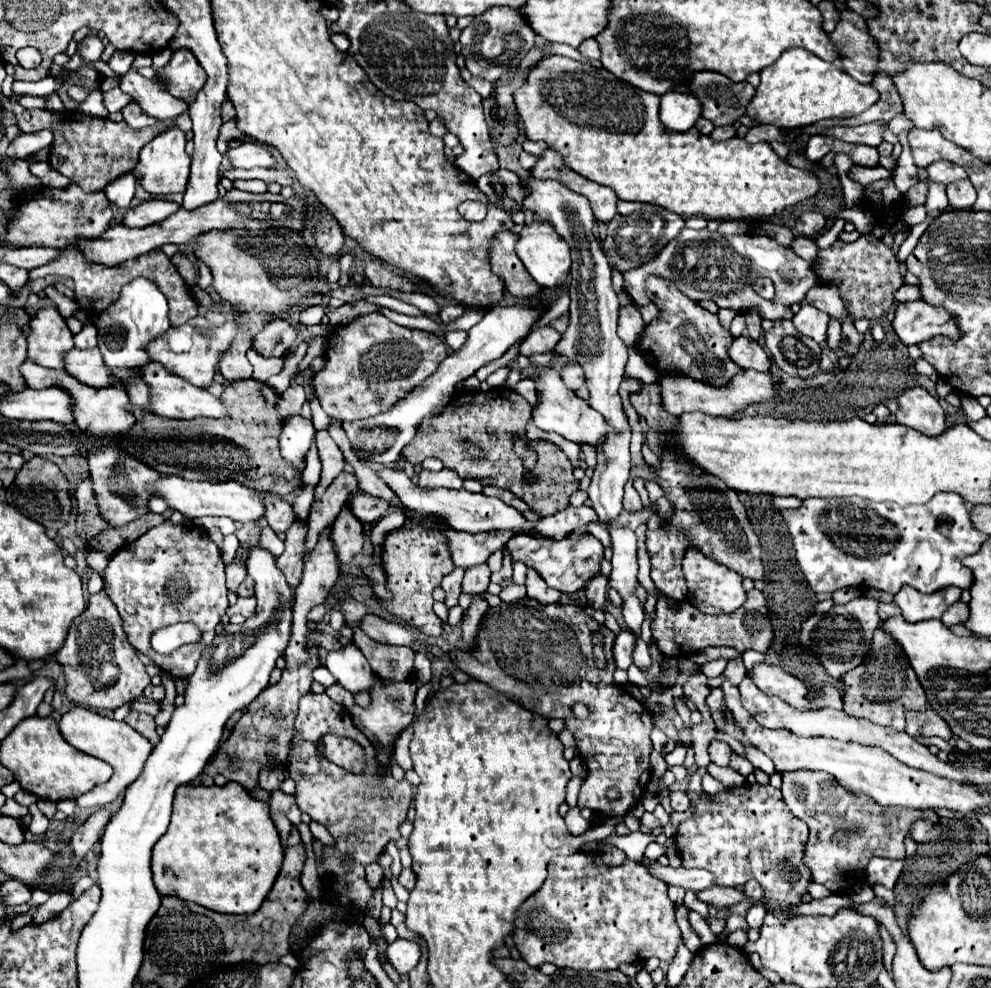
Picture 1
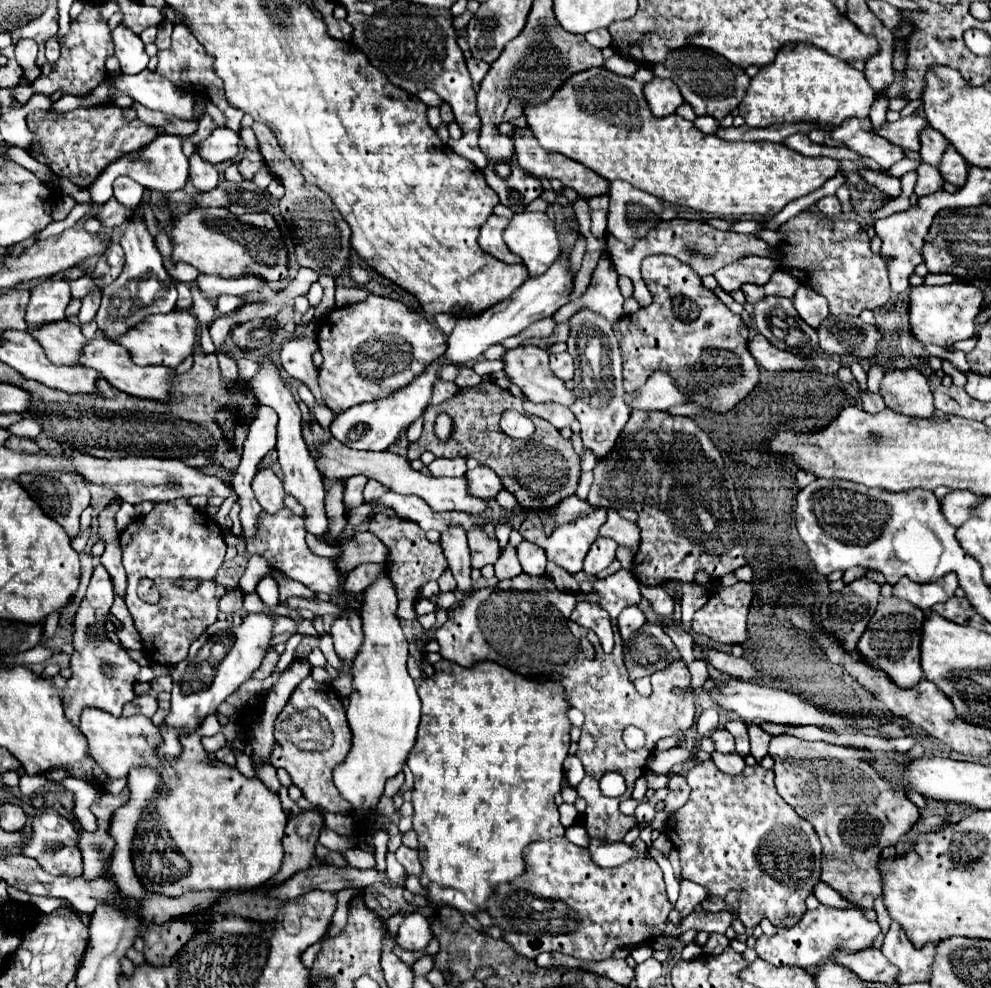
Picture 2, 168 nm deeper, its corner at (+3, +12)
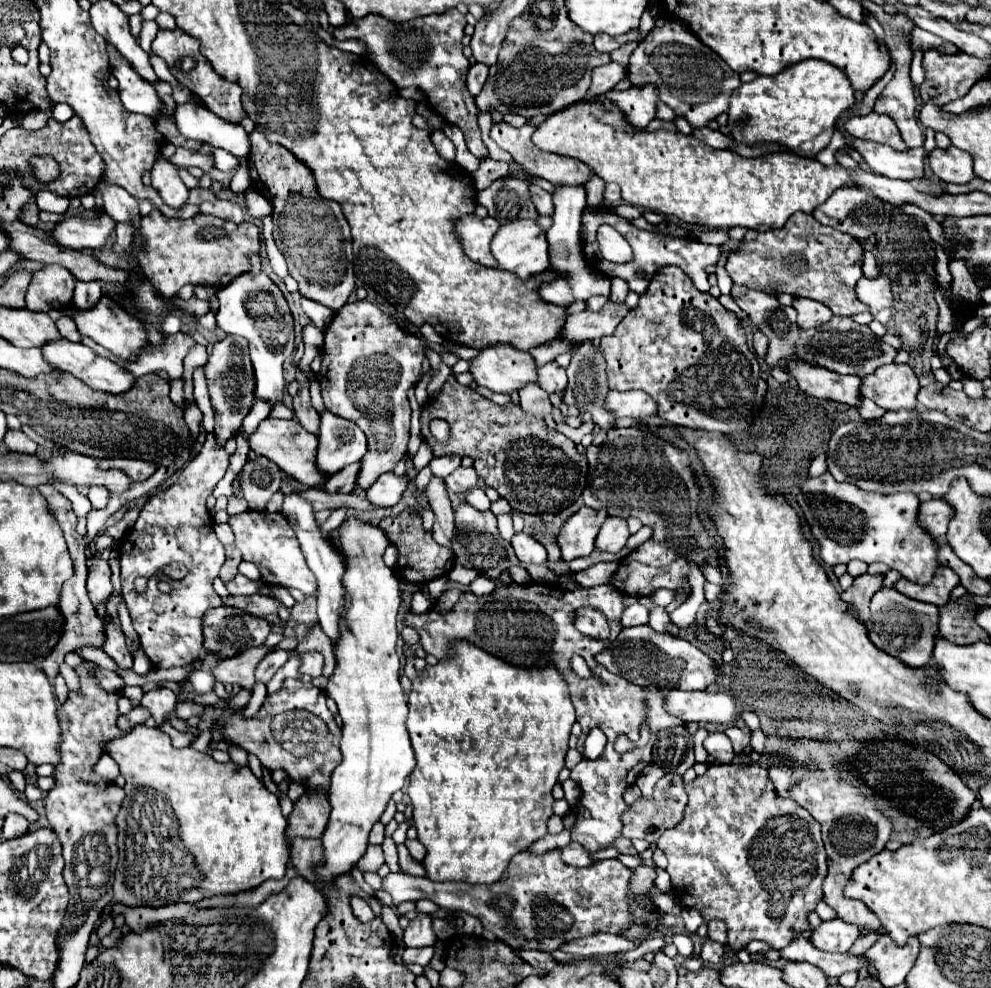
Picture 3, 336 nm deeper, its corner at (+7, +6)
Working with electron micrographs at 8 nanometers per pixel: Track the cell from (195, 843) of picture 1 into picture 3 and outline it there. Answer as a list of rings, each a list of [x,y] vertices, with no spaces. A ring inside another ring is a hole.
[[[135,726],[129,734],[123,734],[121,738],[115,738],[115,742],[109,742],[107,754],[119,764],[121,776],[125,778],[125,802],[115,818],[115,826],[119,832],[117,848],[119,848],[119,866],[115,870],[115,882],[113,882],[113,902],[121,902],[125,906],[165,906],[165,904],[177,904],[177,902],[199,902],[211,896],[219,894],[239,894],[245,890],[253,890],[259,884],[263,884],[269,878],[283,878],[285,868],[289,862],[289,846],[285,840],[285,828],[287,820],[281,814],[279,798],[277,794],[269,792],[263,782],[251,772],[249,766],[239,766],[235,762],[215,762],[211,754],[197,752],[195,748],[173,748],[169,736],[161,732],[159,728],[147,728],[147,726]]]

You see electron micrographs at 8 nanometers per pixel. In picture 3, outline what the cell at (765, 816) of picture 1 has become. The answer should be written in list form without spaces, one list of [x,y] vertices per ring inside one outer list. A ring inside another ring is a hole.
[[[755,762],[711,764],[703,776],[685,784],[685,792],[689,804],[683,822],[665,830],[657,840],[657,848],[663,850],[669,862],[667,872],[675,888],[675,900],[697,910],[705,924],[723,920],[733,952],[743,950],[751,940],[785,948],[797,934],[809,930],[807,914],[823,898],[821,884],[827,876],[827,854],[817,820],[793,798],[781,798],[767,770]]]

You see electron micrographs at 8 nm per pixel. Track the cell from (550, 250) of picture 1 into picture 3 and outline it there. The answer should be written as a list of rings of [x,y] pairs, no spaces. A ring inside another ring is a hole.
[[[513,220],[509,224],[503,224],[491,240],[491,254],[499,262],[501,270],[507,270],[523,280],[531,278],[535,274],[541,274],[549,268],[549,252],[547,252],[545,232],[533,220]]]

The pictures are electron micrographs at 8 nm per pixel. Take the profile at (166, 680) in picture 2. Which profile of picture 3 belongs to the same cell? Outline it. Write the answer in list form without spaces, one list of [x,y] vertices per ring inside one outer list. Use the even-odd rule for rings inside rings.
[[[159,688],[153,692],[147,692],[141,698],[141,704],[145,708],[149,708],[151,716],[155,718],[155,726],[159,728],[163,722],[167,722],[167,716],[175,710],[177,704],[177,696],[169,690],[169,688]]]

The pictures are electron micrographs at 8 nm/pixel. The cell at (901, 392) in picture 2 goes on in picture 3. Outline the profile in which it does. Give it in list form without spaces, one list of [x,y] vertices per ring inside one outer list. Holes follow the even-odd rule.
[[[895,362],[879,366],[873,374],[863,378],[863,386],[861,386],[861,394],[885,410],[901,410],[901,408],[911,410],[911,408],[915,408],[917,406],[917,400],[915,400],[917,392],[919,392],[919,380],[917,380],[913,368],[909,364],[895,364]]]

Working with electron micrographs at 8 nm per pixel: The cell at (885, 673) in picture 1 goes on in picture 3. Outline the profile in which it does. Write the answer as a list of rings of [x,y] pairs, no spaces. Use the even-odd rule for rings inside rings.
[[[881,588],[871,600],[871,618],[865,622],[869,638],[887,654],[907,662],[913,668],[921,668],[931,662],[935,638],[939,632],[939,608],[913,598],[905,598],[895,588]]]

